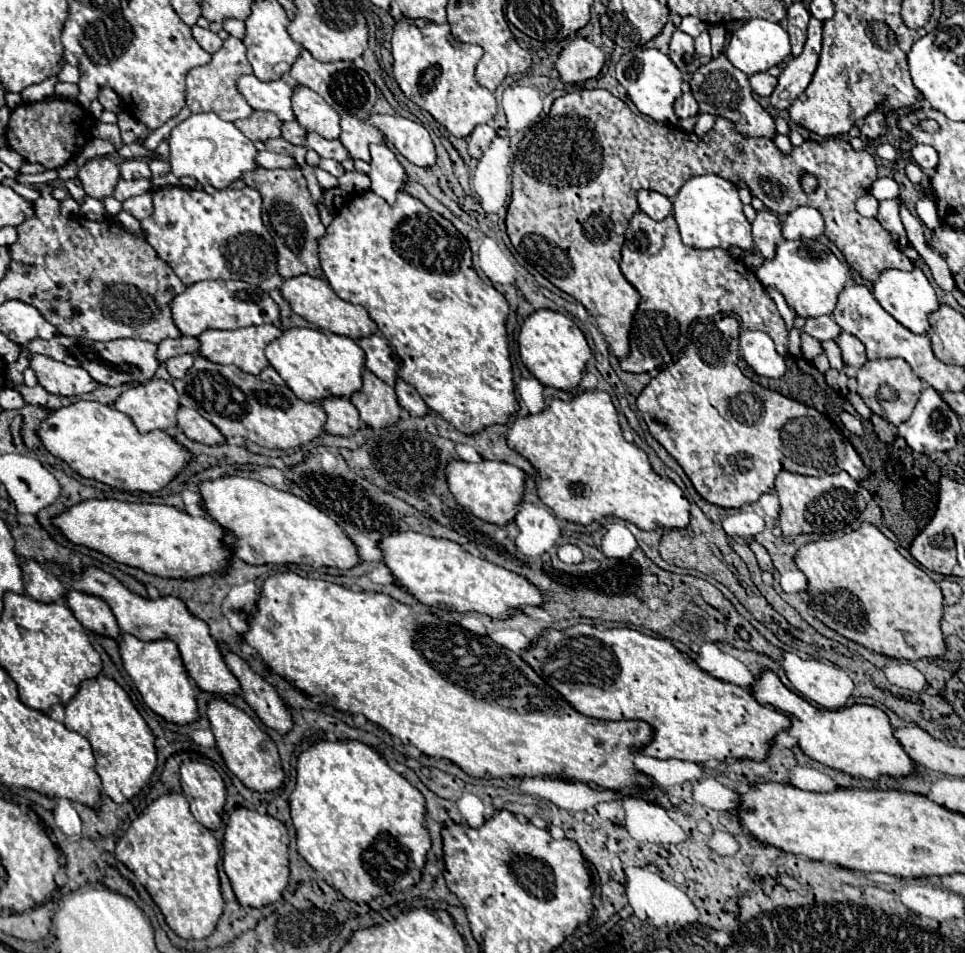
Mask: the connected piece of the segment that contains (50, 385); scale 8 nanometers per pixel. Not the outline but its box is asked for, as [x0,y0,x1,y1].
[32,354,98,396]

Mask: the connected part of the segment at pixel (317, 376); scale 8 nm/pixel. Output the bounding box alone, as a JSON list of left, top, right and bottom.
[266,328,364,402]

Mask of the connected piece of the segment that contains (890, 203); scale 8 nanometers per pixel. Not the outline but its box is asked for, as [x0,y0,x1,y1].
[876,198,908,252]

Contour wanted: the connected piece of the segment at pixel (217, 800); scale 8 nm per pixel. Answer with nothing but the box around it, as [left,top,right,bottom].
[180,760,226,830]

